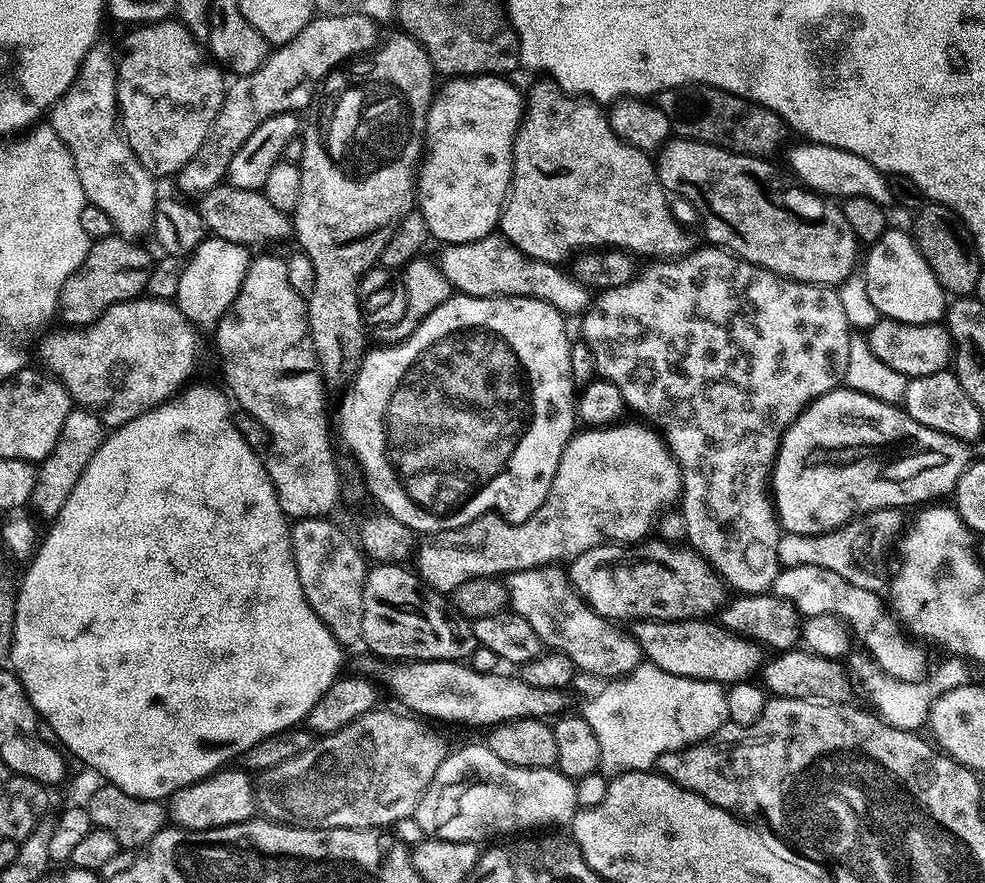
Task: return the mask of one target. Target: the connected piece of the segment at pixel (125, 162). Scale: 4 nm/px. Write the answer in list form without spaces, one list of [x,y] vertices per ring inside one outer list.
[[[97,46],[88,52],[80,65],[80,75],[70,90],[50,109],[50,126],[62,138],[74,158],[78,178],[87,203],[101,208],[112,219],[117,233],[125,238],[137,238],[153,231],[158,193],[157,181],[147,172],[144,163],[128,145],[118,123],[116,102],[116,66],[114,52]]]

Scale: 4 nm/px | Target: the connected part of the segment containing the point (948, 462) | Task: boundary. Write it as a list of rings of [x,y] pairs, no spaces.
[[[837,386],[832,391],[819,396],[817,400],[812,401],[801,412],[799,418],[784,432],[784,437],[780,439],[780,449],[776,455],[776,464],[772,467],[770,477],[770,495],[776,509],[776,518],[780,521],[781,529],[787,535],[821,536],[823,532],[833,532],[836,528],[842,528],[845,524],[853,523],[857,518],[863,518],[868,513],[877,512],[883,508],[907,510],[911,504],[924,506],[929,502],[951,497],[955,493],[958,478],[962,478],[962,474],[969,466],[968,448],[969,445],[965,441],[955,440],[953,436],[947,436],[938,430],[930,430],[926,426],[922,426],[917,420],[910,418],[910,414],[904,411],[903,407],[887,404],[868,394],[855,392],[853,388],[847,386]]]

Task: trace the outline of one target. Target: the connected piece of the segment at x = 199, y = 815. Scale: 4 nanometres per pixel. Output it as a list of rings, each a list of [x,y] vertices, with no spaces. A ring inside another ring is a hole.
[[[217,770],[205,780],[179,788],[167,797],[166,807],[169,821],[177,828],[188,828],[192,832],[197,832],[198,830],[241,824],[243,820],[253,819],[258,812],[256,785],[253,777],[244,770],[228,771]]]

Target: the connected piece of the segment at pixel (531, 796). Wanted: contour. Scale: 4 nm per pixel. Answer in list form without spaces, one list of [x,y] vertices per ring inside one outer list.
[[[480,742],[480,744],[468,744],[465,748],[460,748],[457,752],[449,751],[444,757],[442,766],[438,766],[438,774],[434,774],[434,778],[430,782],[430,786],[424,792],[424,797],[420,799],[420,805],[416,808],[414,817],[418,825],[424,831],[425,837],[434,840],[449,840],[450,842],[485,842],[491,836],[500,836],[503,832],[520,832],[516,834],[524,834],[527,828],[548,828],[551,824],[564,824],[564,826],[571,825],[573,818],[578,811],[576,803],[576,785],[569,776],[564,776],[560,773],[559,768],[553,766],[551,768],[519,768],[518,766],[510,766],[506,762],[502,762],[502,758],[498,758],[498,754],[494,754],[488,748],[487,743]]]

